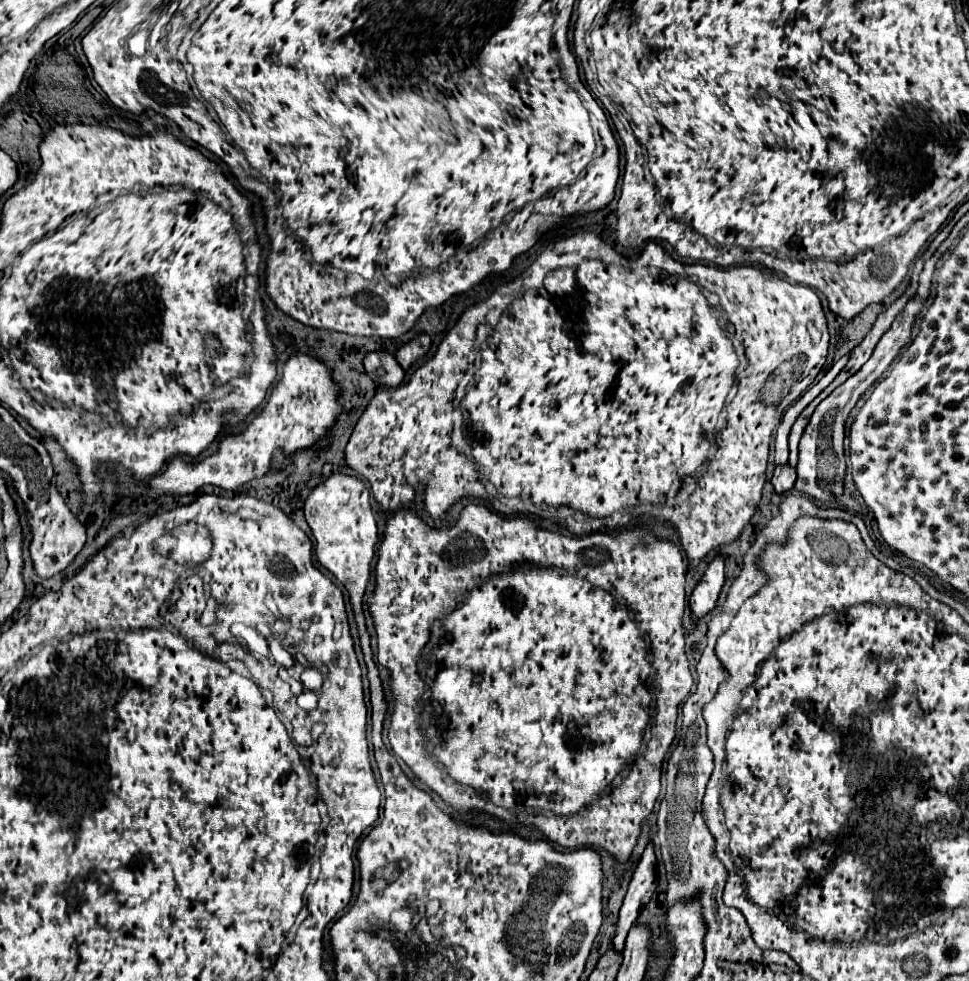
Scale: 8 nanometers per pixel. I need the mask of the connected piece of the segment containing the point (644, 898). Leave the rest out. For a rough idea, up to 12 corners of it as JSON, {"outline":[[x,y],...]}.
{"outline":[[649,842],[619,912],[615,950],[657,888],[655,848]]}

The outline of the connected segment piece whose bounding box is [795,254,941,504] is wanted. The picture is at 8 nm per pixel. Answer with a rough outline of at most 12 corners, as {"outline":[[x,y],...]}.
{"outline":[[941,254],[873,356],[813,412],[795,490],[821,504],[843,496],[845,422],[881,380],[929,298]]}

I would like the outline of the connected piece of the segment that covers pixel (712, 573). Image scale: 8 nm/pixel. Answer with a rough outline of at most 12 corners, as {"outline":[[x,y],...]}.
{"outline":[[715,558],[689,598],[693,620],[715,610],[723,560]]}

